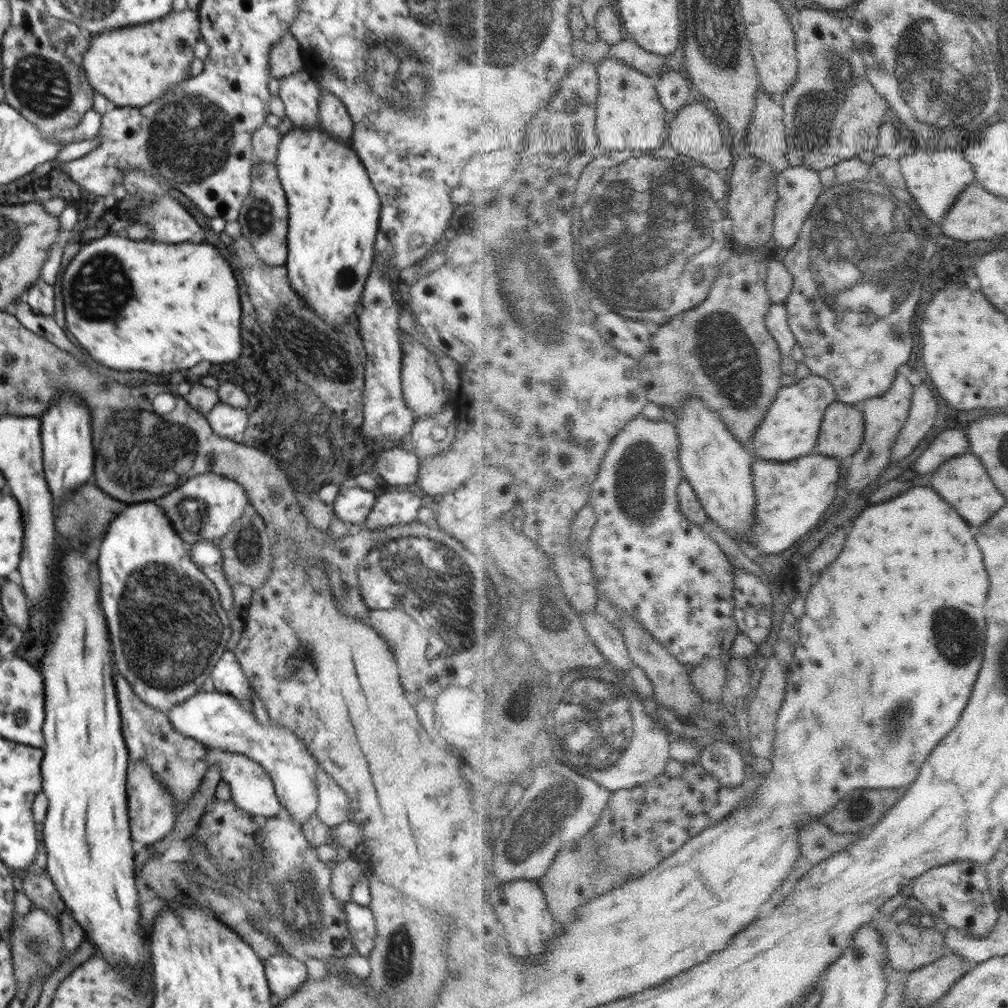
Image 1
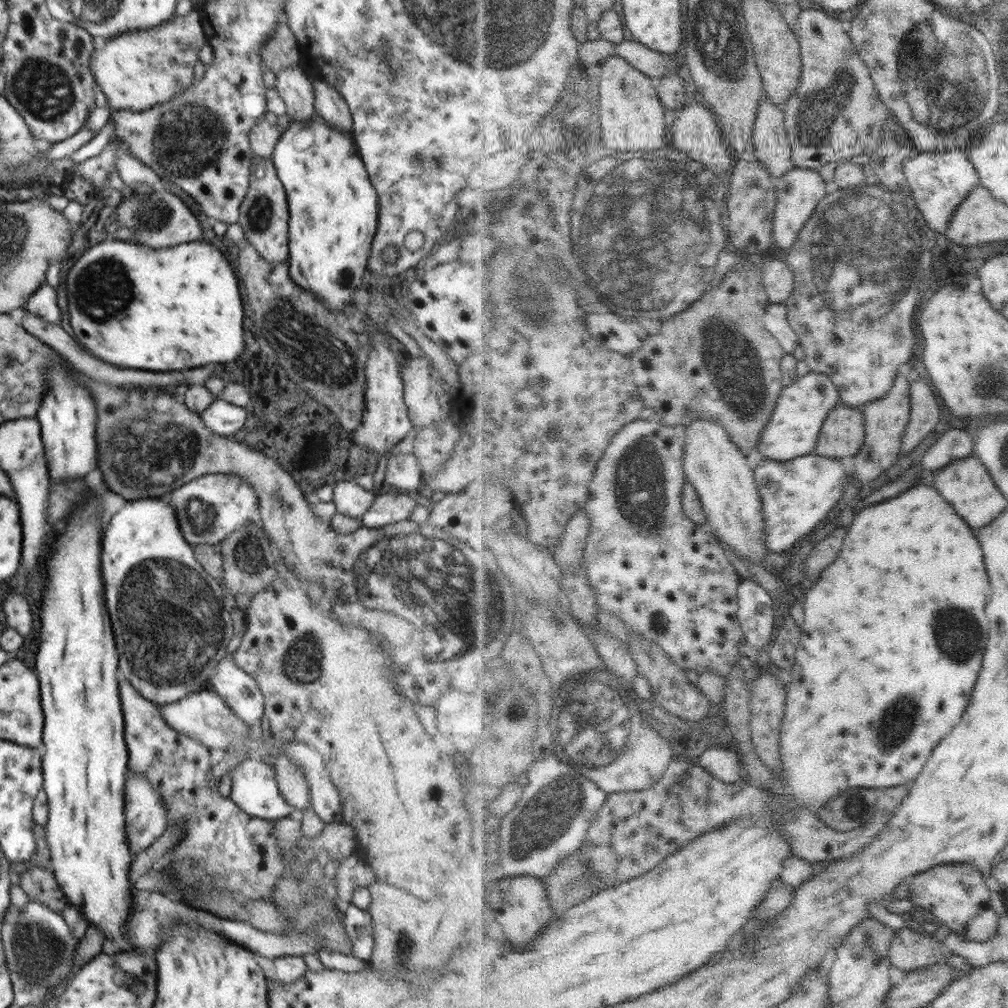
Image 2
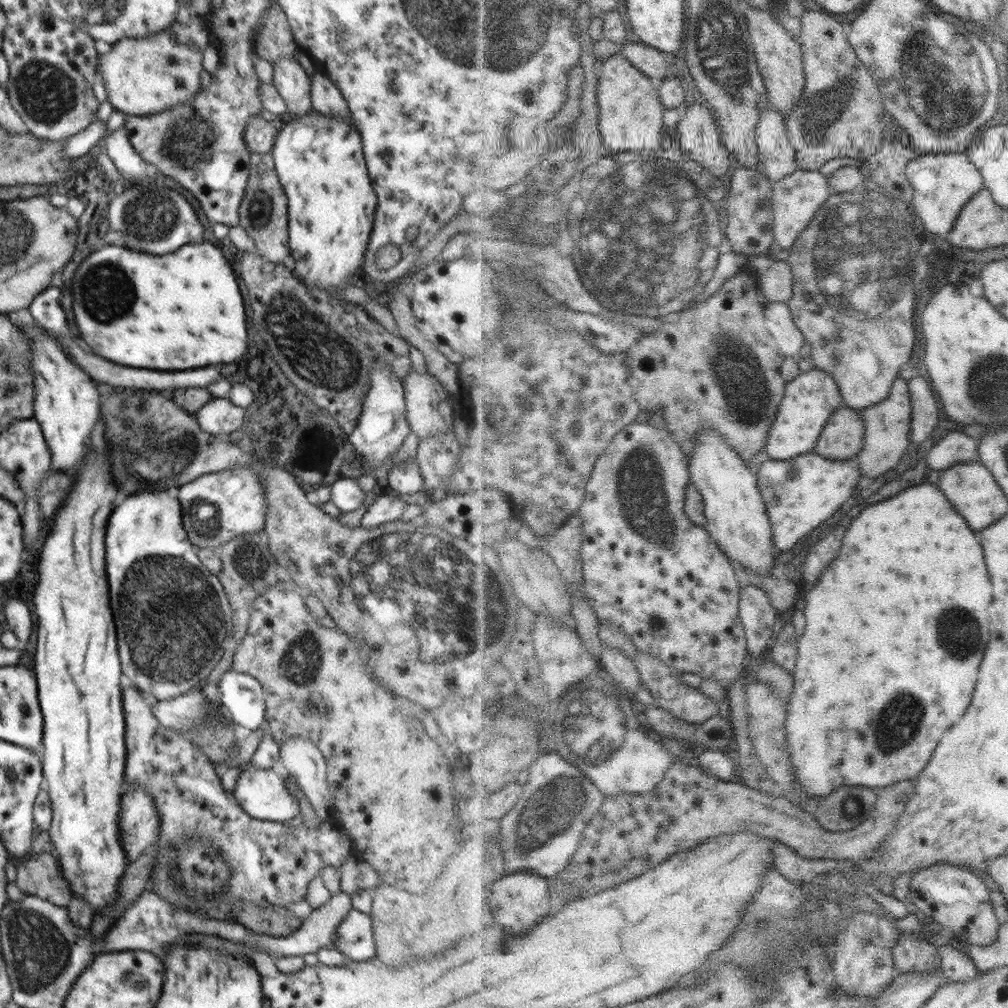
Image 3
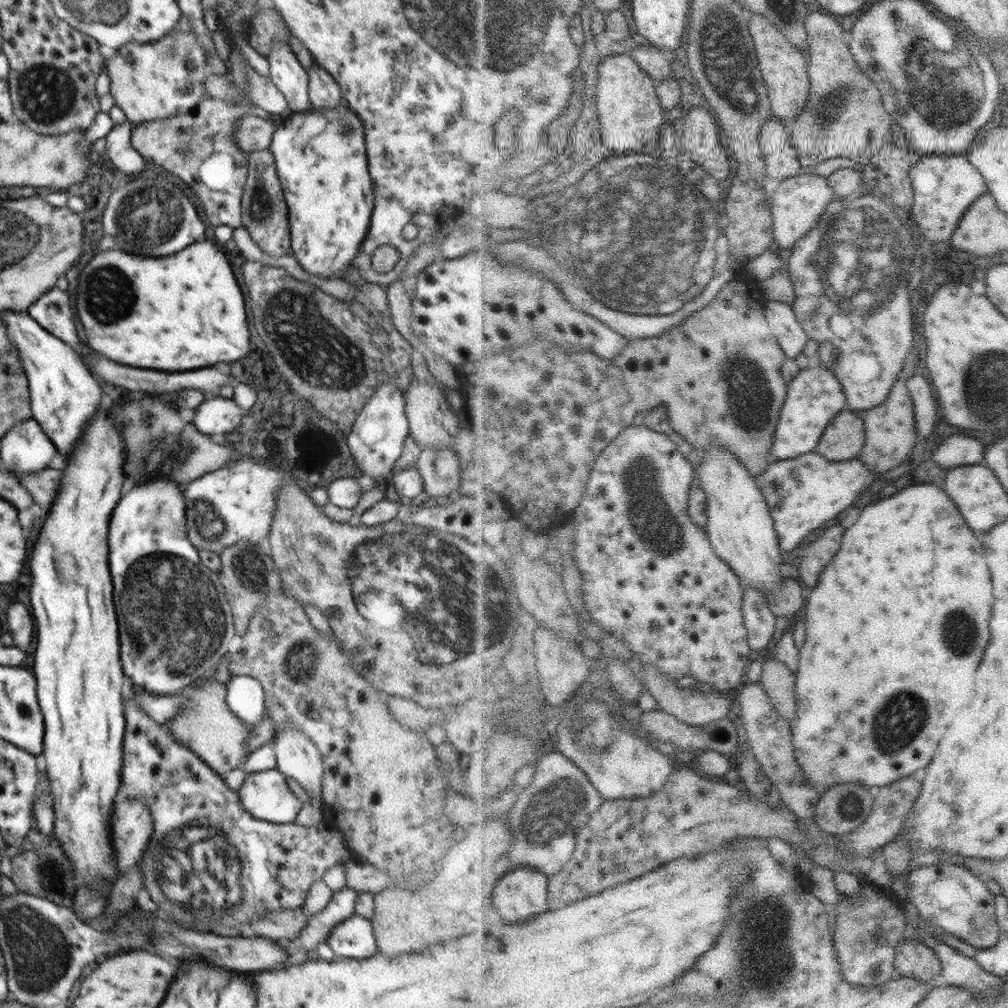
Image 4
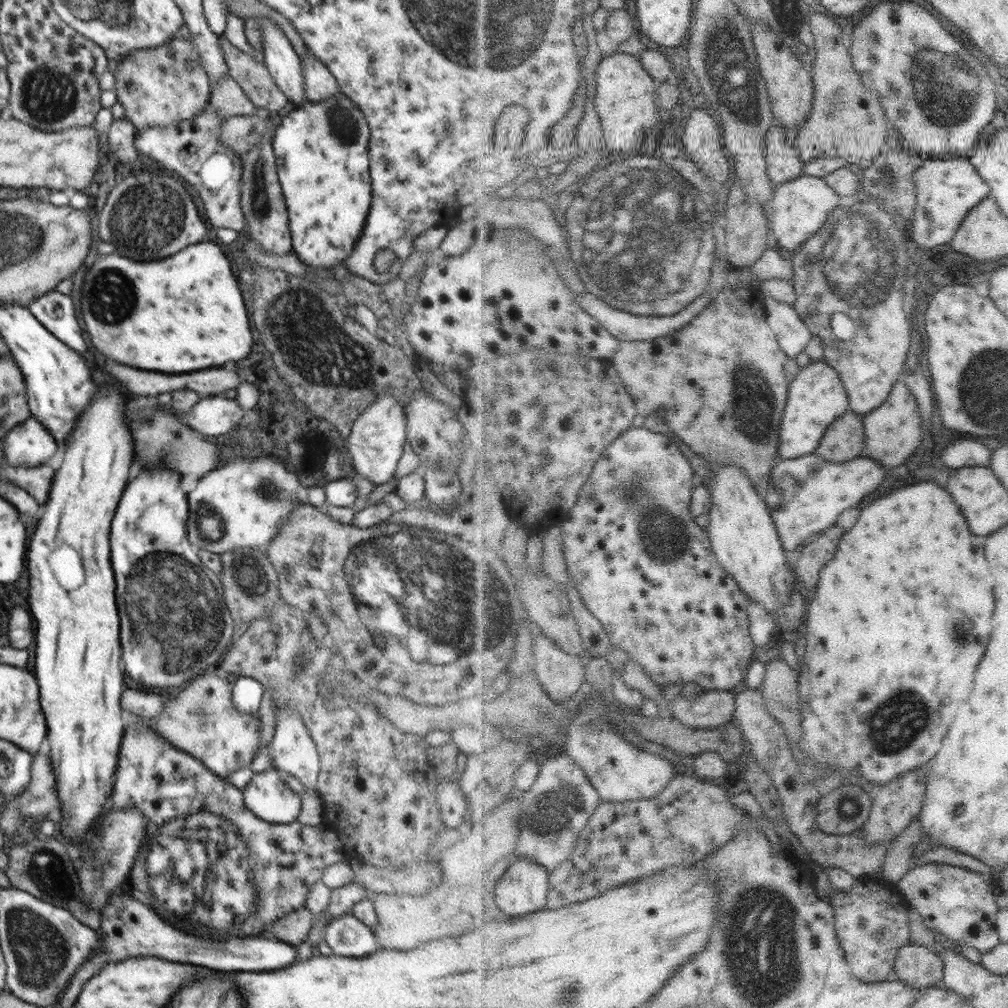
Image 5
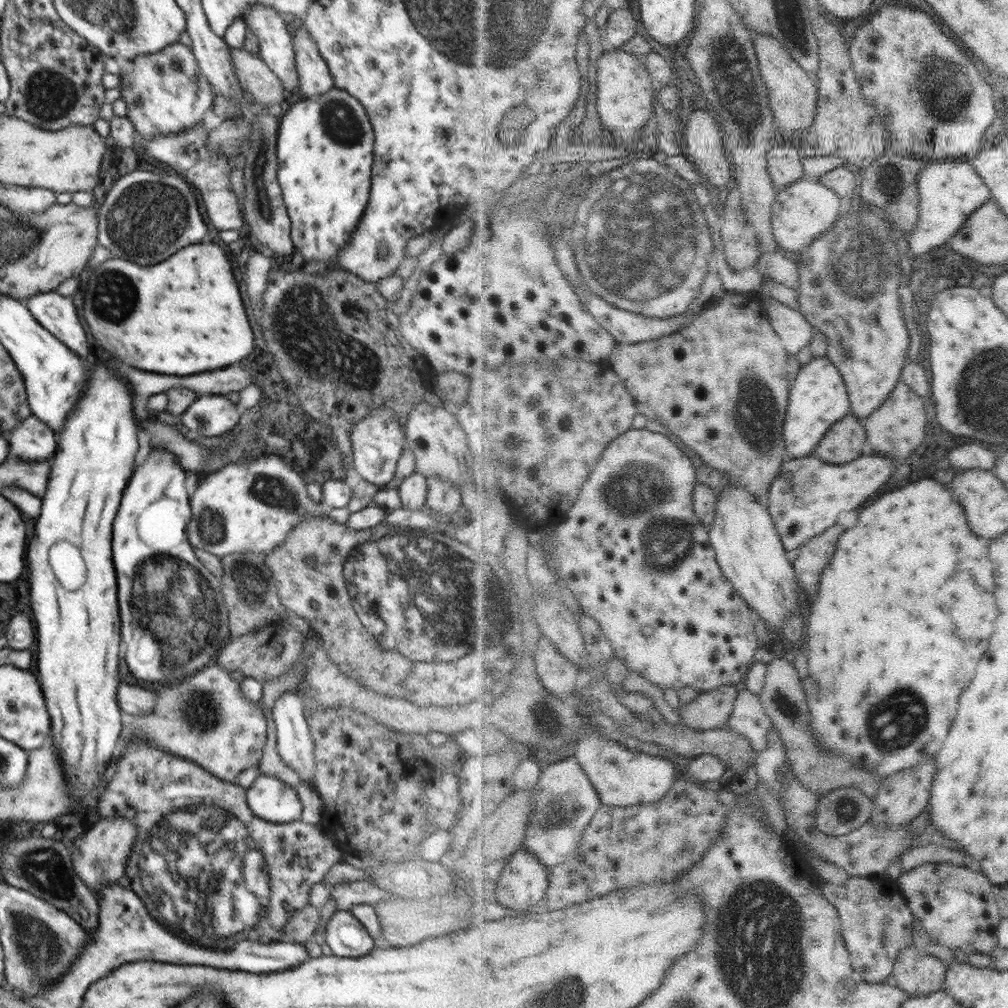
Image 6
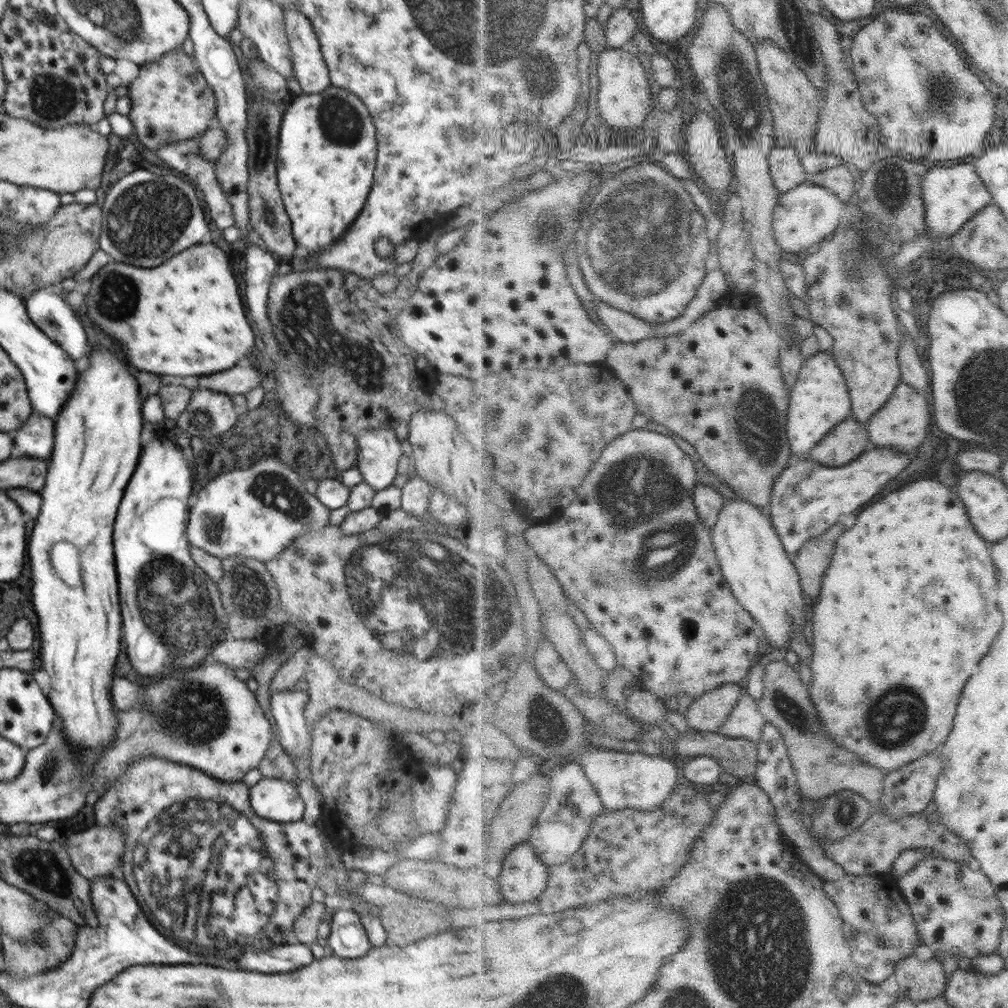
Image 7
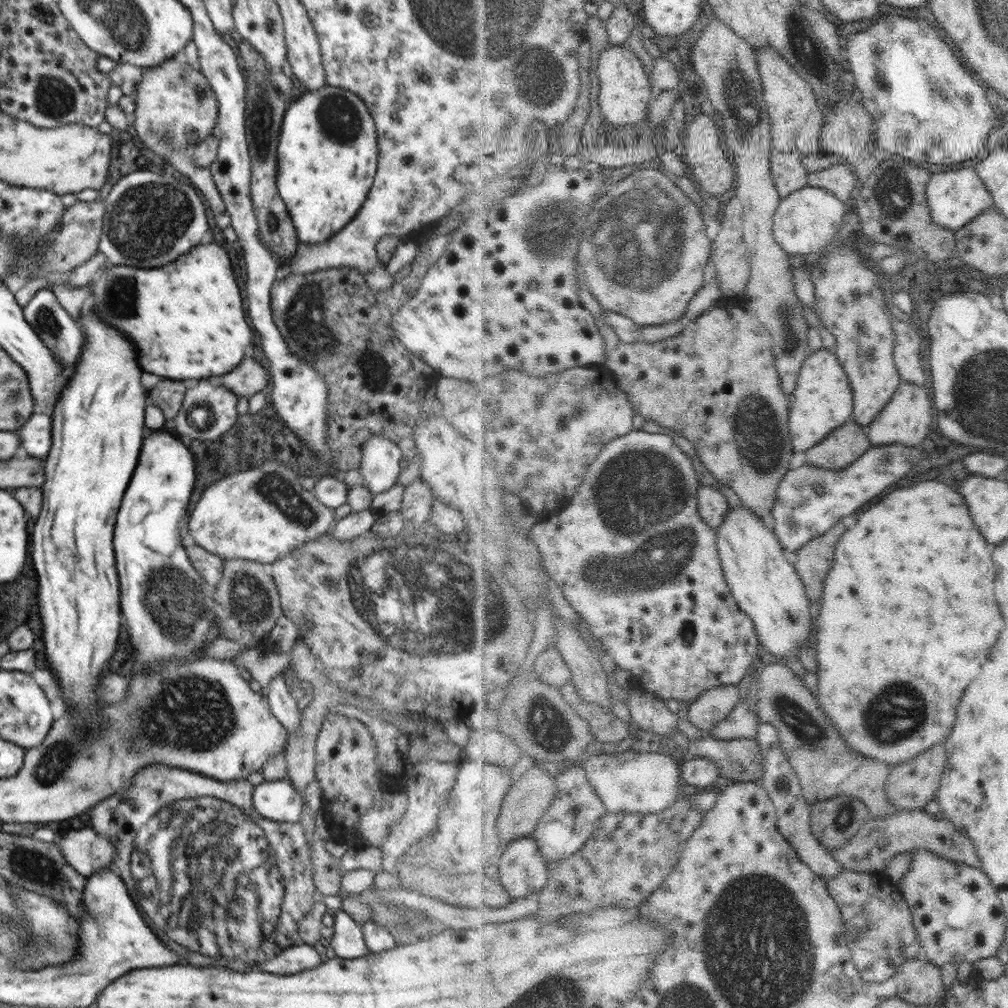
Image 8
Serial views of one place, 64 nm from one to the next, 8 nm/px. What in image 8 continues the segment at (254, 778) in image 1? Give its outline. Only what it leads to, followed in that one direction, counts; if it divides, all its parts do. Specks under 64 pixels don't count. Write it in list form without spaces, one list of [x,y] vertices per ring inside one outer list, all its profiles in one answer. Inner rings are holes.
[[[288,779],[264,781],[253,787],[253,807],[268,820],[299,822],[303,806],[302,795]]]

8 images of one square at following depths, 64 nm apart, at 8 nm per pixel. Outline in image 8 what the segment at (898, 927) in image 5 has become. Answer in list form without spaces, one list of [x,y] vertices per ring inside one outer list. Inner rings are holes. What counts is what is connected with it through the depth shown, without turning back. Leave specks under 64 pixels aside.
[[[845,868],[836,878],[829,879],[828,884],[832,896],[843,910],[848,940],[864,981],[880,983],[896,978],[898,970],[906,961],[918,959],[920,934],[911,906],[899,885],[888,875]]]

